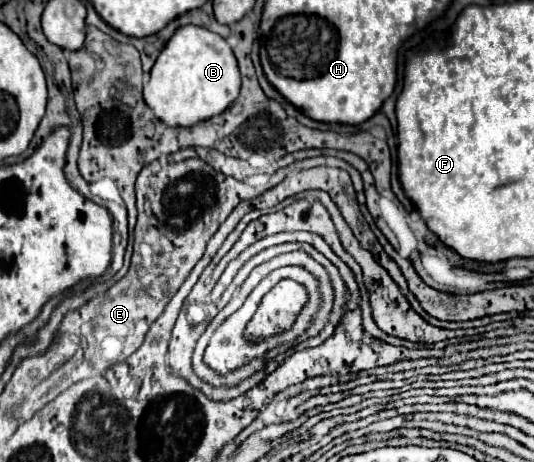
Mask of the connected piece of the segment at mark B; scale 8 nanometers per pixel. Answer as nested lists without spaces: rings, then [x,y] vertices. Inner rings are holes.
[[[185,25],[167,41],[155,61],[143,95],[151,111],[167,125],[193,125],[223,113],[239,95],[241,75],[227,41],[205,27]]]

